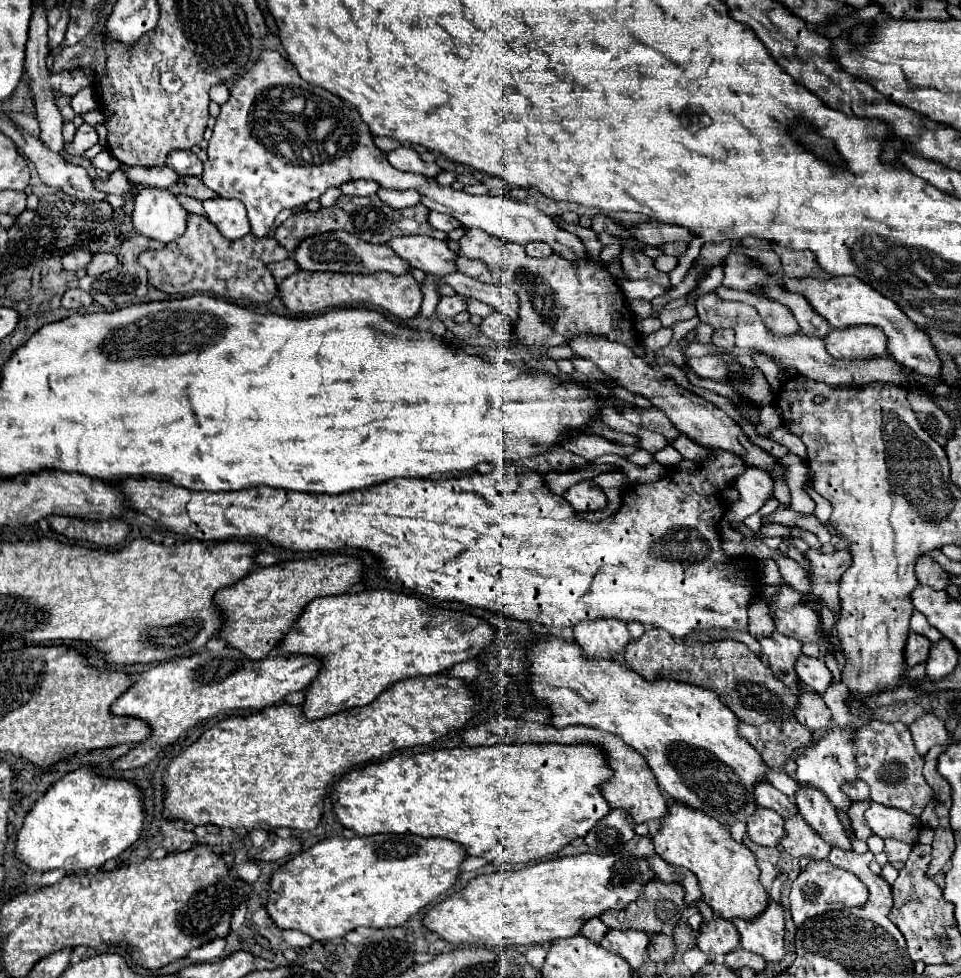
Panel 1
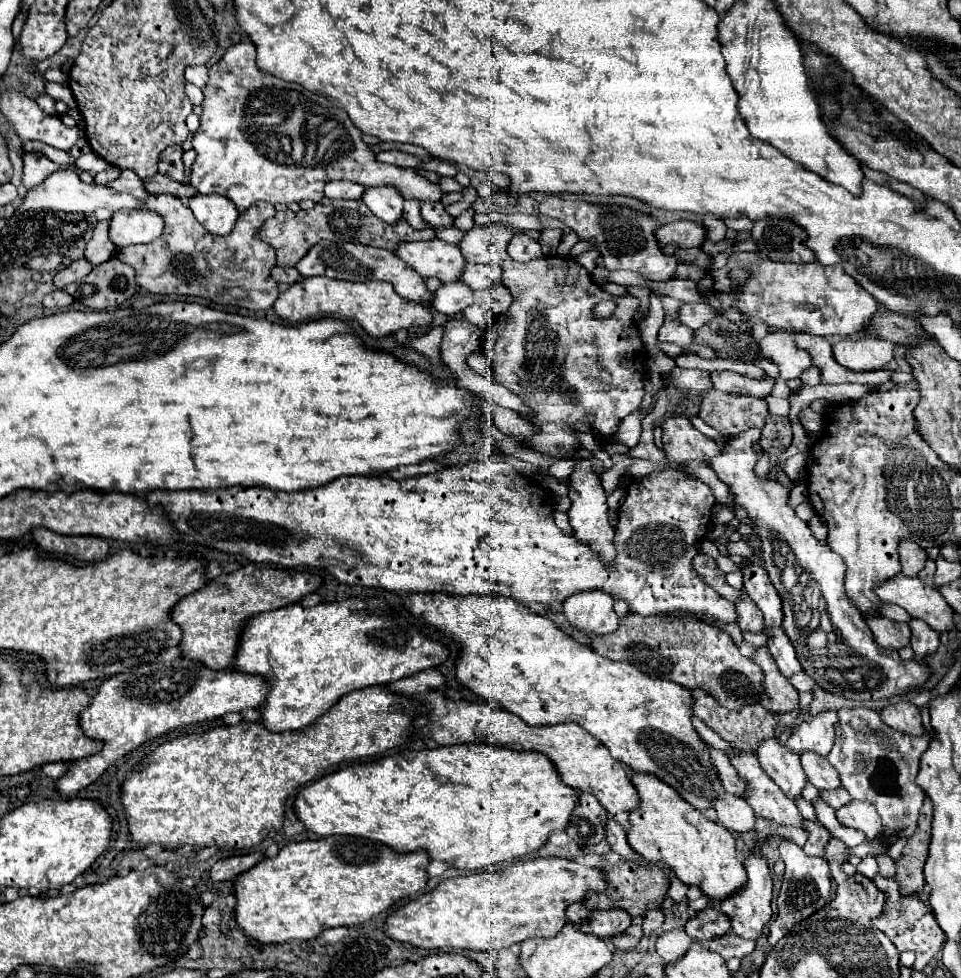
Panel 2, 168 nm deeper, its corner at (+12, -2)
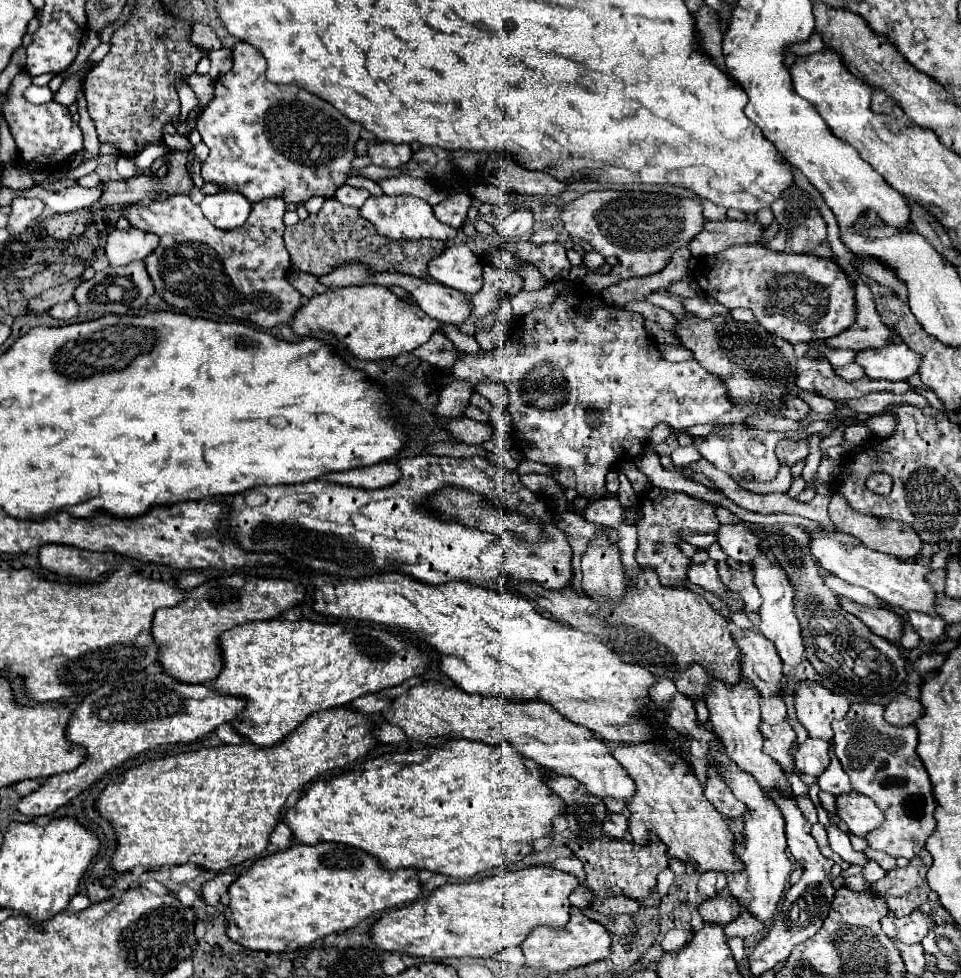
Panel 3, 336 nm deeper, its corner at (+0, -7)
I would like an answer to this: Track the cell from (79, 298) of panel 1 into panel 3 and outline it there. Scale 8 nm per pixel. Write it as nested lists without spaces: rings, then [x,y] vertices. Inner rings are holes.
[[[75,300],[57,304],[57,306],[53,306],[53,308],[49,310],[49,314],[51,314],[53,318],[57,318],[57,320],[69,320],[69,318],[77,316],[77,312],[79,312],[79,306],[77,306]]]

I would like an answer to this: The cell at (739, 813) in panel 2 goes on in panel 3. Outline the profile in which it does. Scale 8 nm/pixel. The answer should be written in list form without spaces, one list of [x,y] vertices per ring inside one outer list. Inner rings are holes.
[[[709,774],[709,780],[705,784],[703,796],[725,816],[725,818],[741,818],[745,814],[745,804],[741,804],[727,788],[721,784],[719,776]]]

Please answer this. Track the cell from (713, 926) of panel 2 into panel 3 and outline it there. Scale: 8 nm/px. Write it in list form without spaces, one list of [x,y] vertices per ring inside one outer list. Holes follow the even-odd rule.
[[[713,894],[711,898],[705,898],[701,902],[699,912],[703,916],[703,922],[725,926],[731,920],[735,920],[735,916],[739,916],[741,904],[731,894]]]

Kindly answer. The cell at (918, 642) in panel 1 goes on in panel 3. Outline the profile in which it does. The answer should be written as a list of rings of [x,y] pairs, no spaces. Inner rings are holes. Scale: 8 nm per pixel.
[[[839,596],[839,606],[857,616],[873,634],[889,640],[889,642],[897,642],[901,638],[901,618],[885,608],[871,608],[871,606],[863,606],[857,604],[853,600],[847,600],[843,596]]]

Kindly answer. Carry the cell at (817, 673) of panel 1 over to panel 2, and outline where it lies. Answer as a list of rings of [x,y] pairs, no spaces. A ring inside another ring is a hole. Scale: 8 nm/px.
[[[765,627],[765,633],[769,633],[769,651],[779,667],[779,671],[785,675],[785,677],[793,677],[797,673],[803,673],[803,667],[797,659],[797,653],[795,653],[795,647],[791,645],[789,637],[785,635],[783,629],[769,629]]]

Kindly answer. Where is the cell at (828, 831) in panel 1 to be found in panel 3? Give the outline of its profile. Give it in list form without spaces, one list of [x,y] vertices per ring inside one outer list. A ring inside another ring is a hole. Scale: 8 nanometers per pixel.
[[[787,720],[779,722],[779,724],[767,724],[761,722],[759,724],[759,732],[763,734],[765,742],[763,742],[763,750],[785,768],[785,772],[793,772],[793,756],[791,756],[791,746],[795,742],[795,732],[791,728],[791,724]]]

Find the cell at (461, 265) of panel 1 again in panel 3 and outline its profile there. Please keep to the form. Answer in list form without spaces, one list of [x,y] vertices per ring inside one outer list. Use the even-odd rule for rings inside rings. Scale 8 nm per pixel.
[[[508,272],[502,280],[502,291],[507,295],[515,295],[523,290],[523,278],[516,272]]]

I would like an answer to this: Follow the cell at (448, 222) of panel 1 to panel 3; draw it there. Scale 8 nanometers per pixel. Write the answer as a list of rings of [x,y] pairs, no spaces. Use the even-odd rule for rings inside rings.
[[[453,192],[441,204],[433,206],[433,212],[443,224],[461,228],[467,218],[469,206],[471,206],[471,196],[467,192]]]

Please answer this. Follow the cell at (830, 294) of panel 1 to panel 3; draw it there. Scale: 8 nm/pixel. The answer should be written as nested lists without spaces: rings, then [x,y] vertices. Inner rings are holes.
[[[739,244],[715,256],[699,258],[693,268],[693,276],[707,296],[715,298],[725,308],[749,308],[767,332],[773,332],[791,344],[827,340],[831,336],[837,336],[849,328],[849,324],[853,324],[853,316],[857,314],[853,282],[845,276],[835,260],[825,260],[813,254],[785,254],[773,252],[761,244]]]

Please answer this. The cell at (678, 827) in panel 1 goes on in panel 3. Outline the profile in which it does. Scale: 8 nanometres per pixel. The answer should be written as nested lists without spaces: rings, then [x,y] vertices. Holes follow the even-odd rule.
[[[661,740],[615,744],[611,754],[635,782],[635,794],[625,800],[625,804],[629,810],[629,834],[637,844],[647,844],[647,834],[655,832],[671,856],[679,860],[693,860],[697,870],[741,870],[741,862],[733,854],[735,838],[725,818],[703,798],[699,778],[669,744]]]

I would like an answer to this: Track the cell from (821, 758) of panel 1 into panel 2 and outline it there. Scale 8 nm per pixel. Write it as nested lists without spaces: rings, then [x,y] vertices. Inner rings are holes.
[[[825,711],[811,717],[809,721],[803,721],[789,737],[787,749],[797,755],[803,755],[805,751],[815,751],[817,755],[827,757],[833,747],[837,721],[837,711]]]

